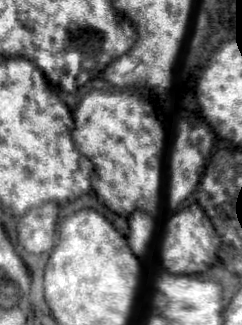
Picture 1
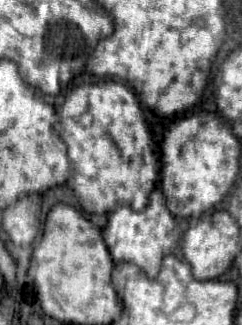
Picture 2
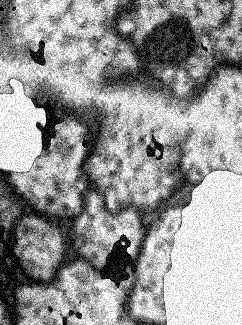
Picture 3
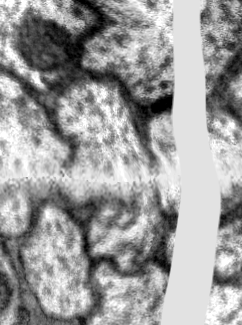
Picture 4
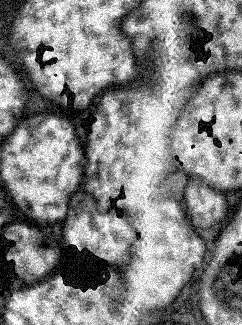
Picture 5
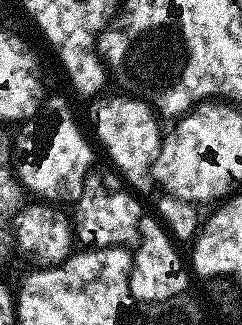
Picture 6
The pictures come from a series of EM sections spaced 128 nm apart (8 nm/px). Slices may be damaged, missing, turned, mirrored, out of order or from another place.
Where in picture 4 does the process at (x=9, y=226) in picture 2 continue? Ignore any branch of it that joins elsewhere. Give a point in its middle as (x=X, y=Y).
(x=10, y=219)

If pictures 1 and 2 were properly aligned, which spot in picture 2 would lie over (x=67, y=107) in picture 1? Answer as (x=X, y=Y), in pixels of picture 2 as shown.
(x=52, y=103)

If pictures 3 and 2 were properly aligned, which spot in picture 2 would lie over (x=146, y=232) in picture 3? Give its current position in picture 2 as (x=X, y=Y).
(x=103, y=231)

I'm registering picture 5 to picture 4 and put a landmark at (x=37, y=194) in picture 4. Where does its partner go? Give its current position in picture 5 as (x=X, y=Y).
(x=182, y=189)

